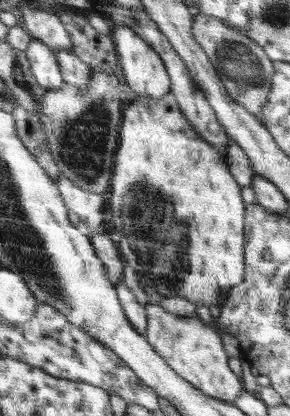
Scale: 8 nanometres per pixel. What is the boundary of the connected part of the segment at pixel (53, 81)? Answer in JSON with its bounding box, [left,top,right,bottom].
[25,38,64,90]

